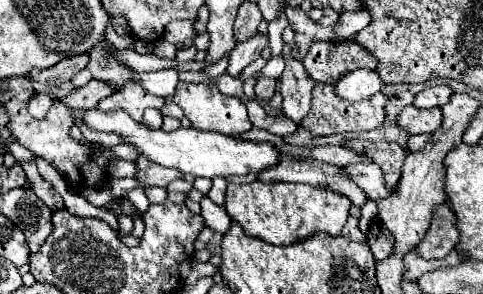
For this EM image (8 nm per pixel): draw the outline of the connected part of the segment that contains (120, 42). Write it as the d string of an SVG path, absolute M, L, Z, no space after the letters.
M110 21L106 27L106 38L109 39L117 49L121 49L121 51L133 47L133 39L131 39L131 37L119 37L119 35L115 33L115 29L113 29Z

